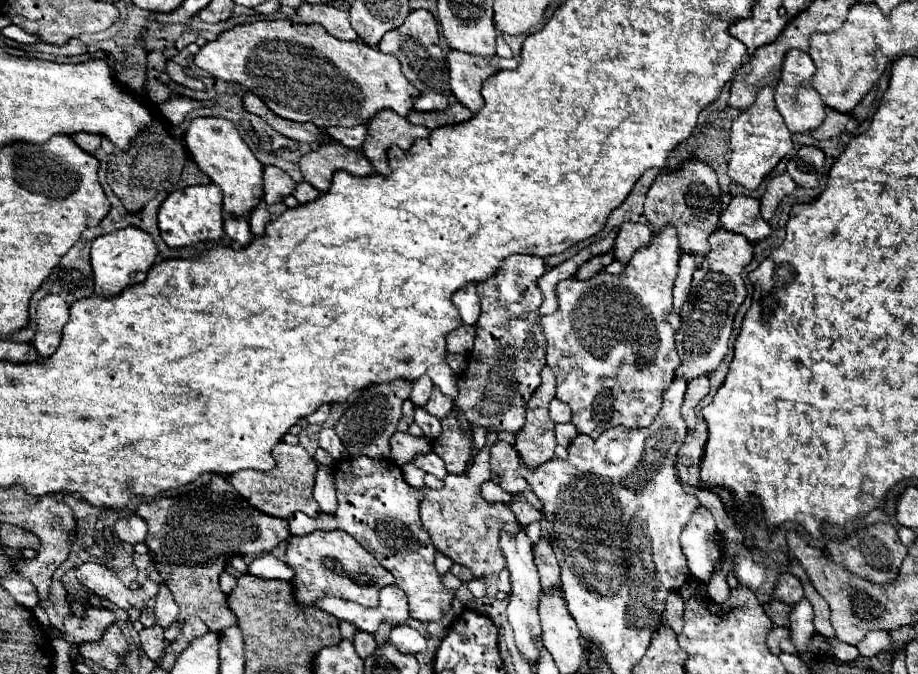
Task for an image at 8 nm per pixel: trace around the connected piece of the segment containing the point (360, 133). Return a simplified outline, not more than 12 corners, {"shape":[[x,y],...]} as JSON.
{"shape":[[367,124],[327,128],[335,142],[359,148],[367,136]]}

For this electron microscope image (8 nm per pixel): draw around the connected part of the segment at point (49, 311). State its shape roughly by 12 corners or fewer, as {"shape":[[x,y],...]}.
{"shape":[[49,294],[39,300],[33,346],[43,358],[59,348],[69,304]]}

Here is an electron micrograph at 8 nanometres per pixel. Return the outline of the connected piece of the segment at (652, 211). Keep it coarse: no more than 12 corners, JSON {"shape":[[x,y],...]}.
{"shape":[[693,160],[659,174],[645,200],[653,234],[677,228],[705,256],[723,208],[717,174]]}

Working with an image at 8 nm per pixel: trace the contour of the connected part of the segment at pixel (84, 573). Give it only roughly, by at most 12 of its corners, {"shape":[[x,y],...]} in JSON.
{"shape":[[87,562],[75,570],[83,586],[123,610],[145,610],[143,588],[127,588],[109,568]]}

